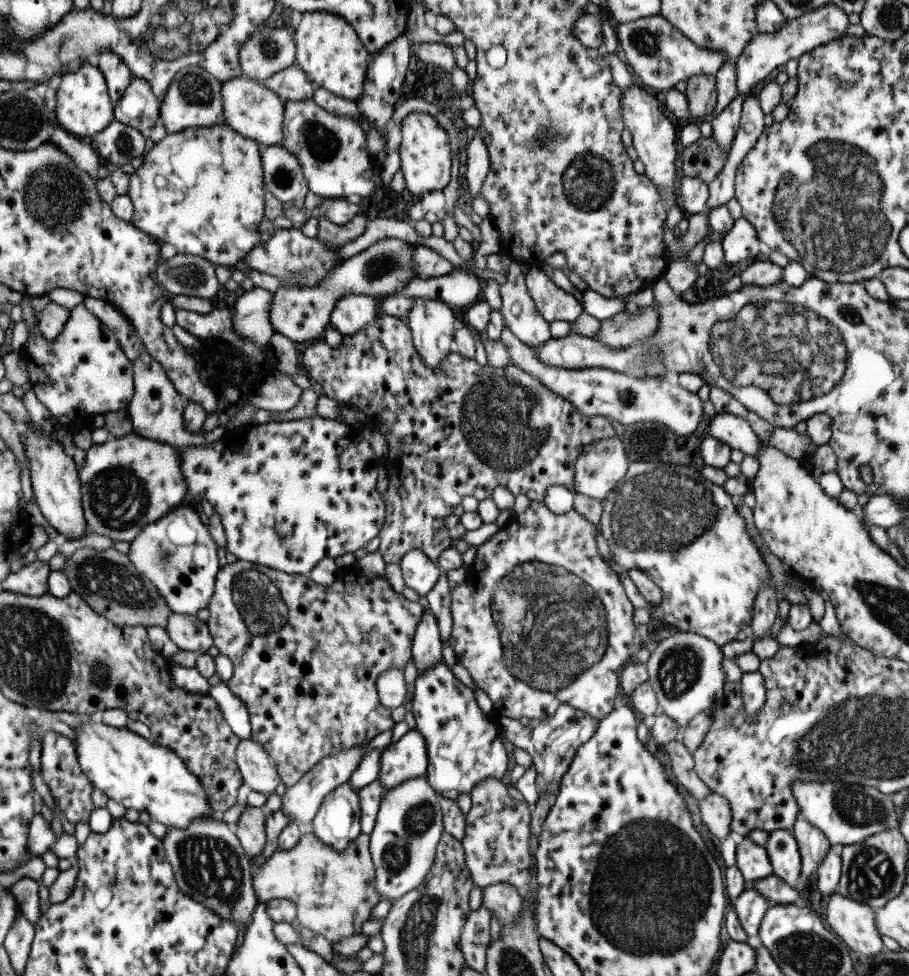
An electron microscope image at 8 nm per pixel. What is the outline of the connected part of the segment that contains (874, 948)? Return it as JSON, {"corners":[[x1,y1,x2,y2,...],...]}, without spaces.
{"corners":[[837,893,828,899,823,923,829,930,853,953,864,954,865,958,879,954,884,946,875,929,874,910]]}

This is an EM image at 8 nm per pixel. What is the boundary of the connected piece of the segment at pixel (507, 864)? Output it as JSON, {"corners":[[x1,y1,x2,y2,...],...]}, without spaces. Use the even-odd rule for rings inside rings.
{"corners":[[496,778,480,780,468,792,471,807,464,816,465,828,463,838,460,840,464,850,464,861,474,885,480,888,499,883,508,882,515,887,521,897,531,895,531,911,535,912,535,892,537,891,536,862,530,851,531,836,531,806,523,801,517,801,507,795,506,786]]}

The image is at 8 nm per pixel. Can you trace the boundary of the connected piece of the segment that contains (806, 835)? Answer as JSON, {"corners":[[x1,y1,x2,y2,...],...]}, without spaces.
{"corners":[[800,817,794,821,789,831,797,843,800,856,800,876,804,881,807,876,815,872,830,844,818,828]]}

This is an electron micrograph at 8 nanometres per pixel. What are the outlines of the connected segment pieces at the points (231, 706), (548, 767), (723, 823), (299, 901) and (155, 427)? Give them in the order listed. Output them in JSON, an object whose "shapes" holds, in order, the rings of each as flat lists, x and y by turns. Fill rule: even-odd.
{"shapes":[[[221,681,209,687,208,696,215,701,225,722,230,726,230,731,241,739,250,738,250,724,245,705,235,698,225,682]],[[560,704,547,719,531,719,526,726,521,726,518,720,503,716,494,716,494,719,502,738,531,756,537,797,546,792,550,800,557,796,561,775,568,769,577,748,593,736,598,723,586,712,579,711,569,704]],[[709,791,709,794,698,801,699,816,702,824,718,839,723,840,729,834,730,808,728,800]],[[313,833,303,834,289,850,275,849,267,860,253,870,252,887,258,903,272,899,289,900,295,906,295,922,323,936,330,944,343,937,359,935,361,925,369,920,371,909,381,901,374,888,374,866,368,851,368,834,359,833,342,850,323,844]],[[143,348,132,362,133,394,126,412,131,422,132,433,139,437,166,443,175,448,197,448,203,444,213,444,225,437,225,428,217,426,215,429,203,433,203,430,189,433,183,423,183,409,185,400,169,382,162,366]]]}

